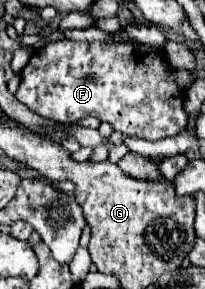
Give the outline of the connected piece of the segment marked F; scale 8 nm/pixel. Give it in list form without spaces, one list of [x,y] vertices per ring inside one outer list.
[[[54,41],[36,49],[28,61],[28,65],[20,73],[22,81],[16,93],[16,99],[30,107],[44,119],[56,123],[76,123],[78,119],[92,115],[100,121],[112,125],[114,131],[124,135],[136,135],[146,141],[160,141],[164,137],[178,135],[188,125],[188,113],[184,111],[186,93],[176,85],[174,69],[166,61],[164,49],[154,49],[136,41]]]

